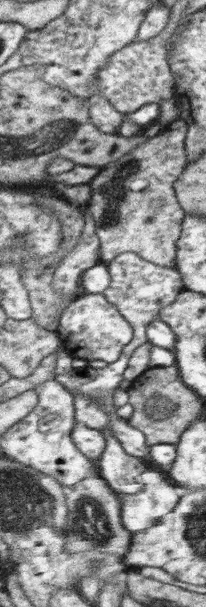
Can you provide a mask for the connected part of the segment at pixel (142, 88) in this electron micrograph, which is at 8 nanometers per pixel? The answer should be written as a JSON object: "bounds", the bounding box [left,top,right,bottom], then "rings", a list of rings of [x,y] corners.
{"bounds":[98,28,174,114],"rings":[[[164,28],[156,40],[150,42],[132,42],[124,50],[116,52],[110,62],[98,72],[98,92],[102,94],[118,112],[128,114],[148,104],[160,104],[162,100],[170,100],[174,96],[174,74],[166,60],[164,44],[170,38],[174,28]]]}

